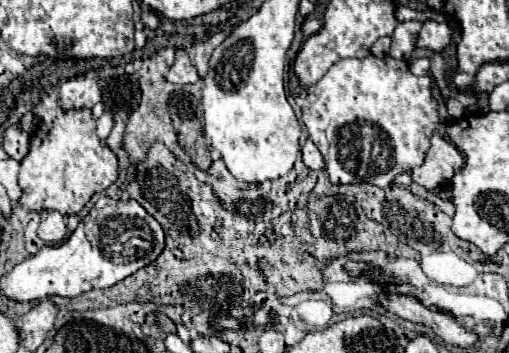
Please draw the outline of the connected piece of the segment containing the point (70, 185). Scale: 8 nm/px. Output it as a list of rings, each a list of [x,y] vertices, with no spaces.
[[[54,90],[48,92],[48,96],[42,98],[42,102],[34,106],[34,114],[40,116],[40,124],[32,132],[30,152],[20,162],[18,182],[24,192],[20,198],[20,206],[26,210],[36,210],[36,212],[58,210],[62,214],[78,214],[94,194],[106,190],[116,180],[116,174],[118,174],[116,156],[106,148],[104,142],[98,140],[96,118],[92,116],[92,112],[90,110],[72,110],[72,112],[60,110],[56,104]]]

